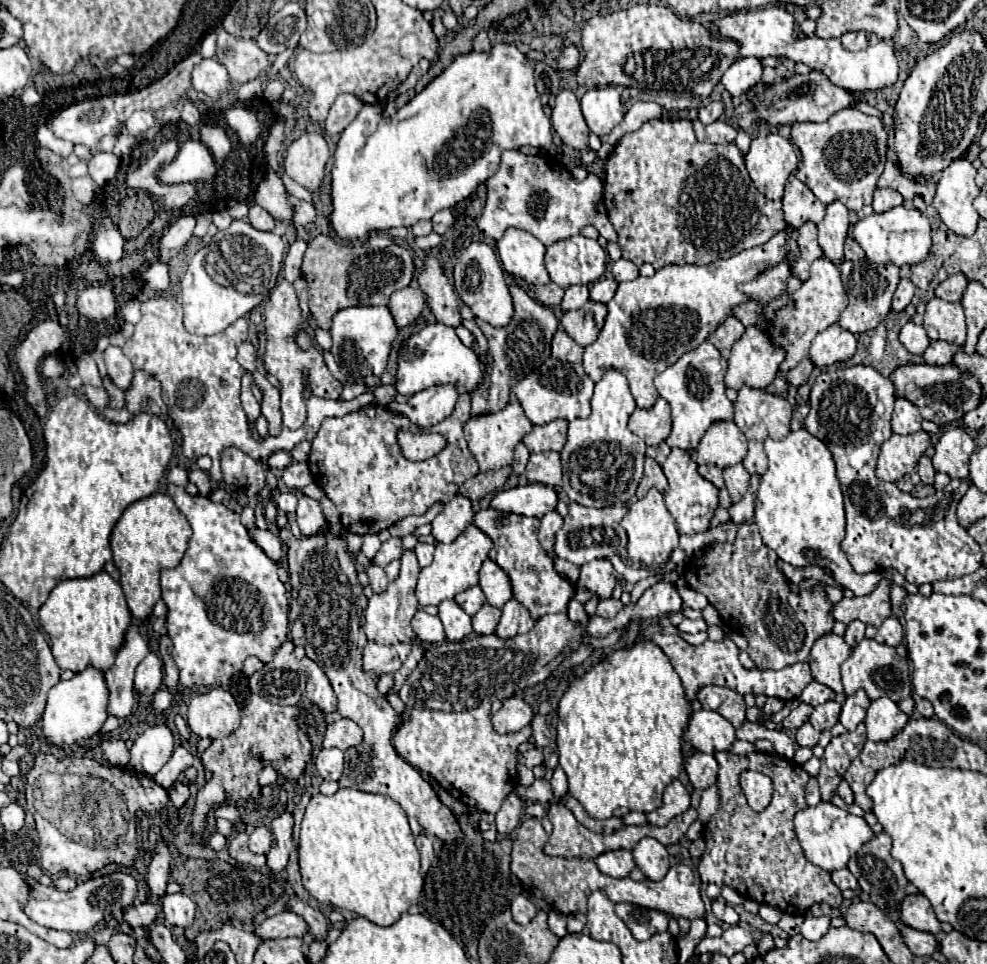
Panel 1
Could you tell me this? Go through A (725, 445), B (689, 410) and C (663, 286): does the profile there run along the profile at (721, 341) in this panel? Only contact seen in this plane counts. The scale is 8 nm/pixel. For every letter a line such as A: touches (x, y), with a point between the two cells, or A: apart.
A: apart
B: touches (717, 349)
C: touches (718, 325)

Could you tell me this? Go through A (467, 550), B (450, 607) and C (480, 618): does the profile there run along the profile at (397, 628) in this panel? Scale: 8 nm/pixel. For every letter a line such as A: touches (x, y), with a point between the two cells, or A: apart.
A: touches (415, 588)
B: apart
C: apart

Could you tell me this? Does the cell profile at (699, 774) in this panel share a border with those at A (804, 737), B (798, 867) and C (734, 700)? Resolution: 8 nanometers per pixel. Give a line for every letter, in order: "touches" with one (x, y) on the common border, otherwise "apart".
A: apart
B: touches (717, 768)
C: apart

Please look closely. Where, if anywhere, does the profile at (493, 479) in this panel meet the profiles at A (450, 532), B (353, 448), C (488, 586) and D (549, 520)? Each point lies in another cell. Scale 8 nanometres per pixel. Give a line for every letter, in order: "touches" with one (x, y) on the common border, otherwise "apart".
A: touches (464, 496)
B: touches (467, 479)
C: apart
D: apart

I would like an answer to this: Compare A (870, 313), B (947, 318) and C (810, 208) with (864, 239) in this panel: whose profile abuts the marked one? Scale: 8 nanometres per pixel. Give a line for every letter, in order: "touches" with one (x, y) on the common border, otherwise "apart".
A: touches (883, 264)
B: apart
C: apart

